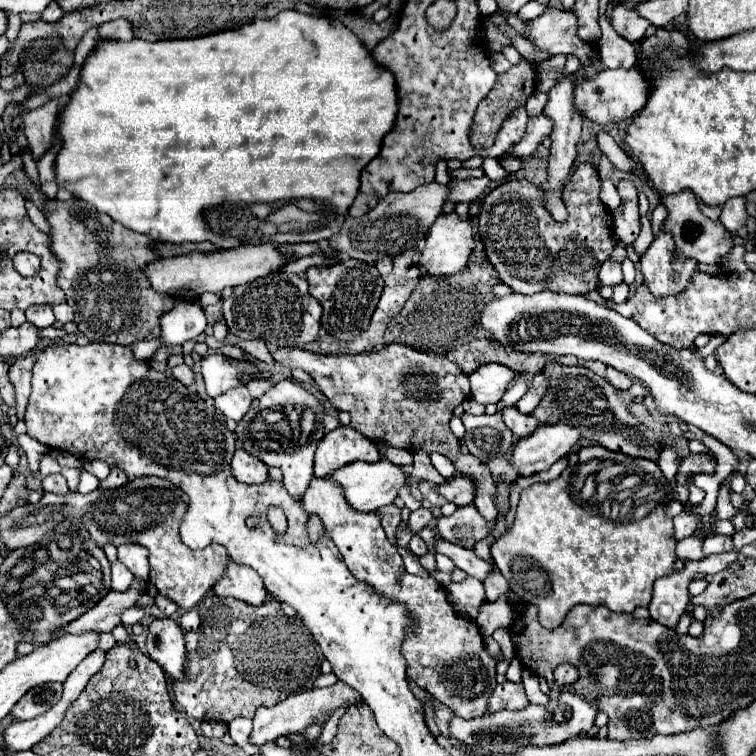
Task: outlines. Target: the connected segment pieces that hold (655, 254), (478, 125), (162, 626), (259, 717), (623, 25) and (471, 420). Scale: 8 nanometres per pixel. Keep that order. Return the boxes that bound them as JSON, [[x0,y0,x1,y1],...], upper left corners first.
[[640,228,698,296],[470,60,536,148],[148,618,184,680],[250,682,362,744],[610,4,650,44],[462,412,514,460]]

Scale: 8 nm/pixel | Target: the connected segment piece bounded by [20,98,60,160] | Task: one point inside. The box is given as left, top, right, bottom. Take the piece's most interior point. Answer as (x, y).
(39, 124)

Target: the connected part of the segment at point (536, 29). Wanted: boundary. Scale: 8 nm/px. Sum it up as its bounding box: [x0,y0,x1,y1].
[530,8,600,66]

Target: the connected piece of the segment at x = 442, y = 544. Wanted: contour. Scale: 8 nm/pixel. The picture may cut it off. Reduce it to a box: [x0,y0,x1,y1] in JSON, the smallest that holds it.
[436,540,494,582]

